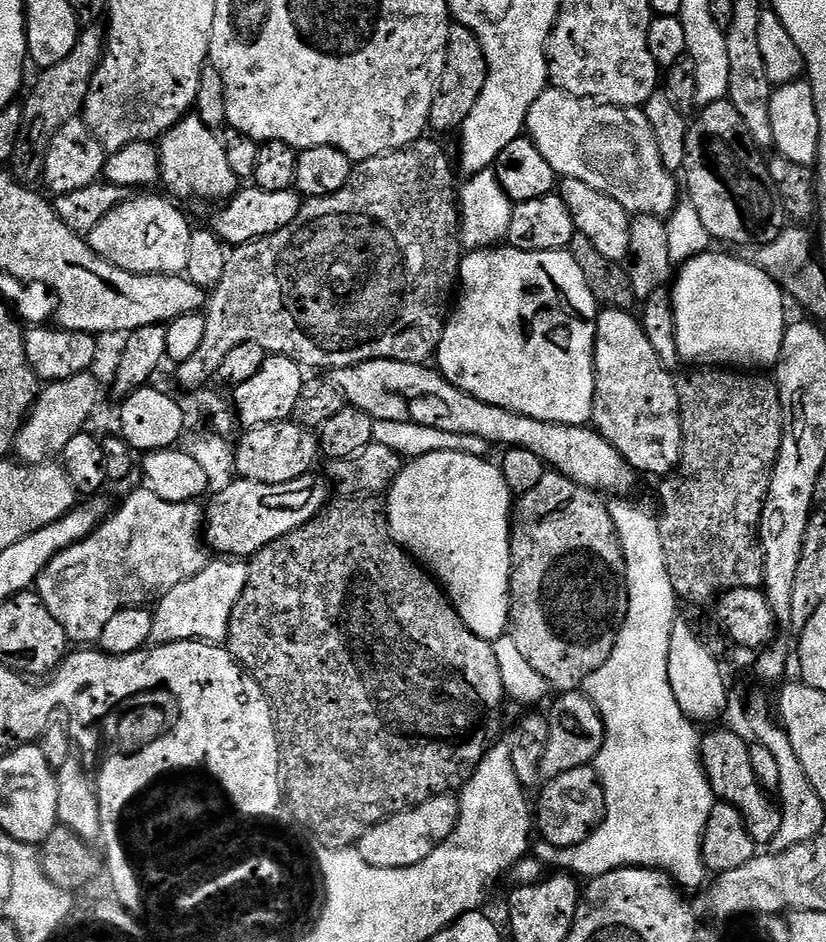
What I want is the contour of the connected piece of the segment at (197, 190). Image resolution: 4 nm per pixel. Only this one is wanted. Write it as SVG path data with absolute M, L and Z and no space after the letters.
M189 114L185 116L183 120L179 120L177 124L171 125L171 127L169 127L165 132L168 133L166 133L161 140L158 140L158 151L160 153L160 180L162 181L162 184L165 184L168 188L173 188L173 190L180 196L197 196L200 200L220 200L216 202L227 201L229 198L235 196L237 192L241 191L241 177L236 176L234 170L230 170L230 161L226 159L226 150L224 149L223 139L221 139L219 135L215 136L215 134L208 129L206 121L199 120L199 118L196 117L196 114Z

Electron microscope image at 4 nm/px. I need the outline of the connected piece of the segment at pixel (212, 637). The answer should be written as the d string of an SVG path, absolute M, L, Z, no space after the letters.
M216 560L204 567L194 578L174 586L155 605L150 626L153 645L173 644L183 640L202 640L210 644L227 641L230 614L242 598L242 590L248 581L248 564L240 560Z

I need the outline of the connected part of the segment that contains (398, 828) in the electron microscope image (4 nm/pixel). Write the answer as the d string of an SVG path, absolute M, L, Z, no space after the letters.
M455 795L435 796L370 826L370 830L366 830L366 834L362 834L358 841L359 854L363 860L370 862L370 866L379 868L414 866L430 858L430 854L434 854L434 850L438 850L438 846L442 846L442 842L450 838L459 817L460 802Z

